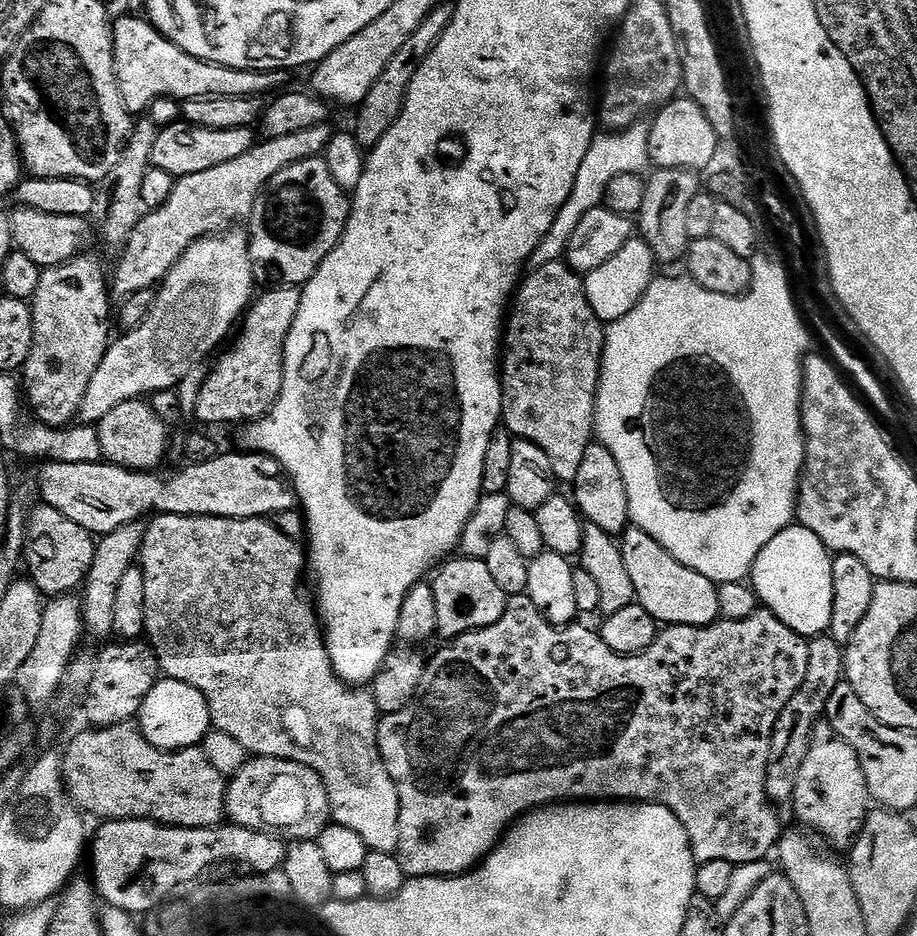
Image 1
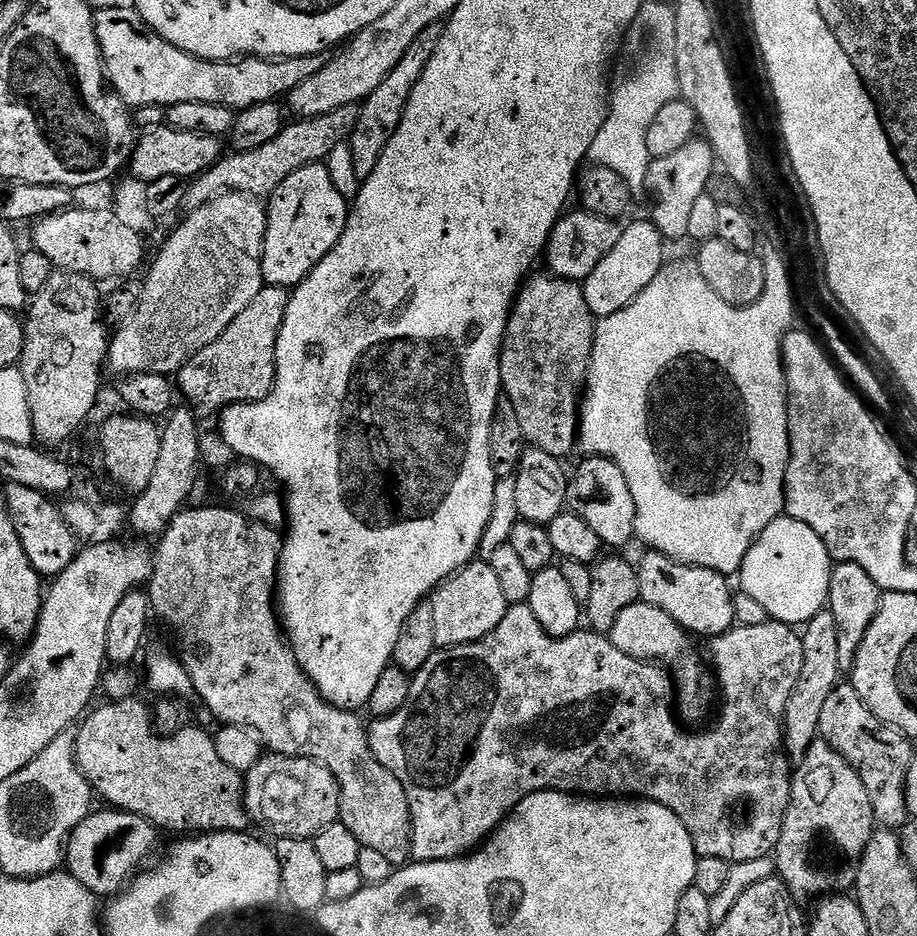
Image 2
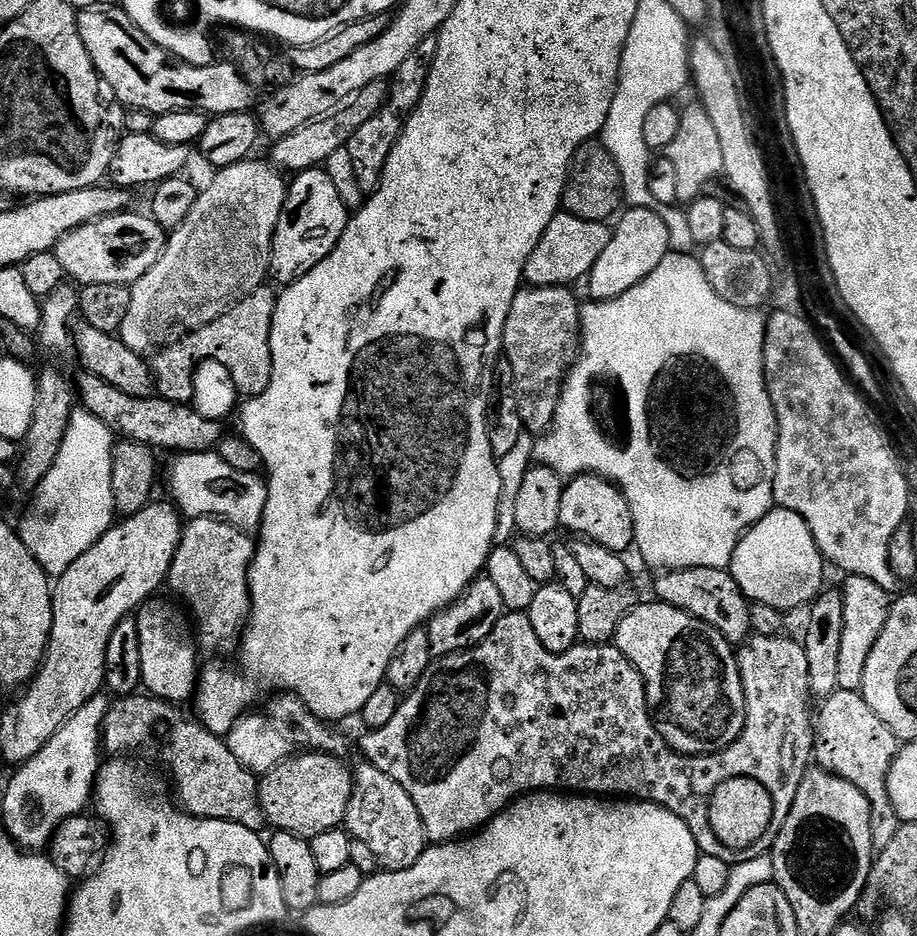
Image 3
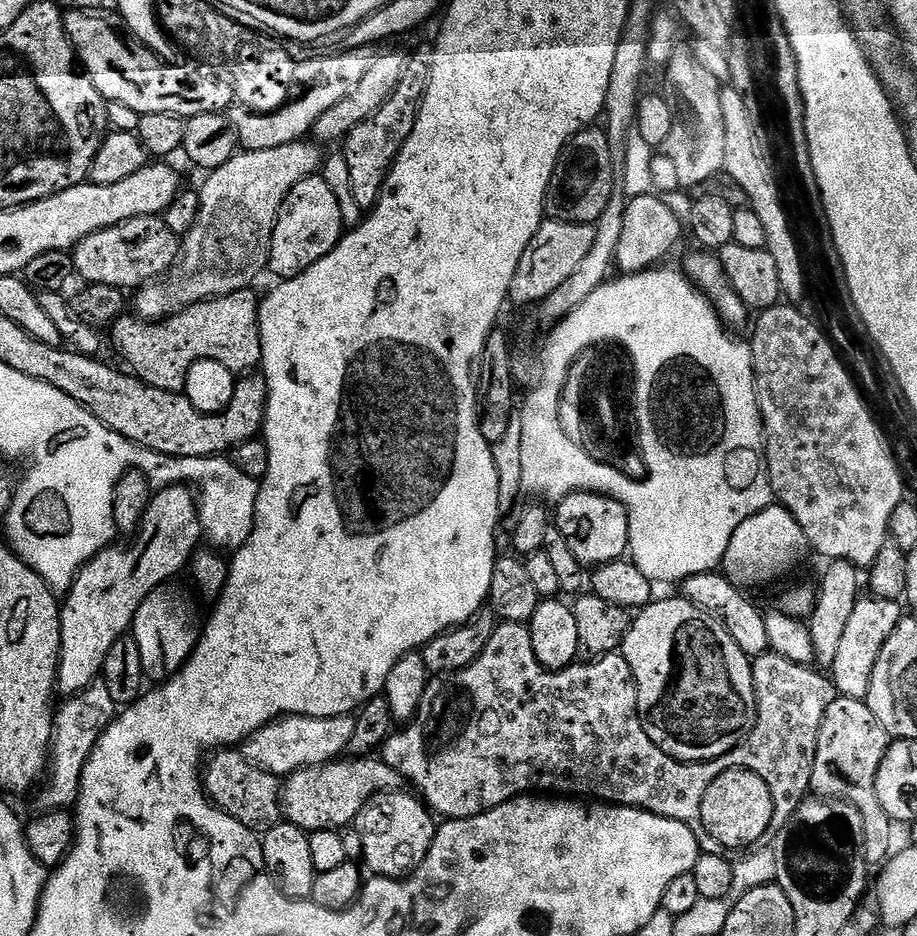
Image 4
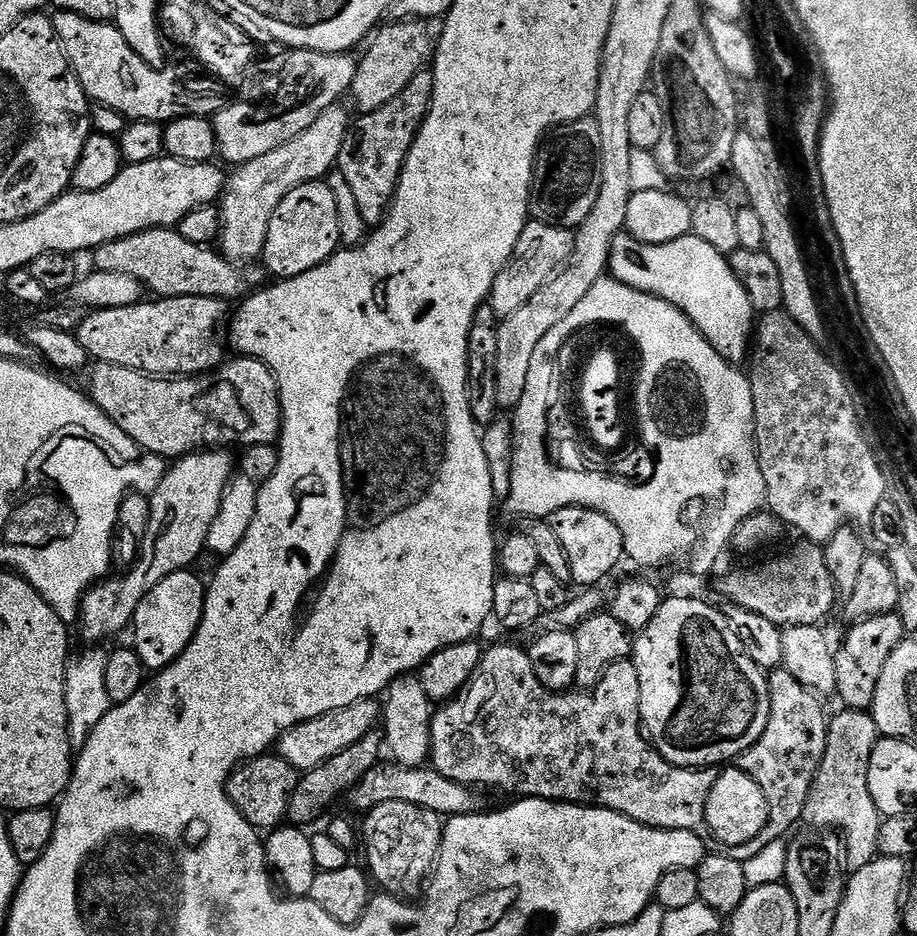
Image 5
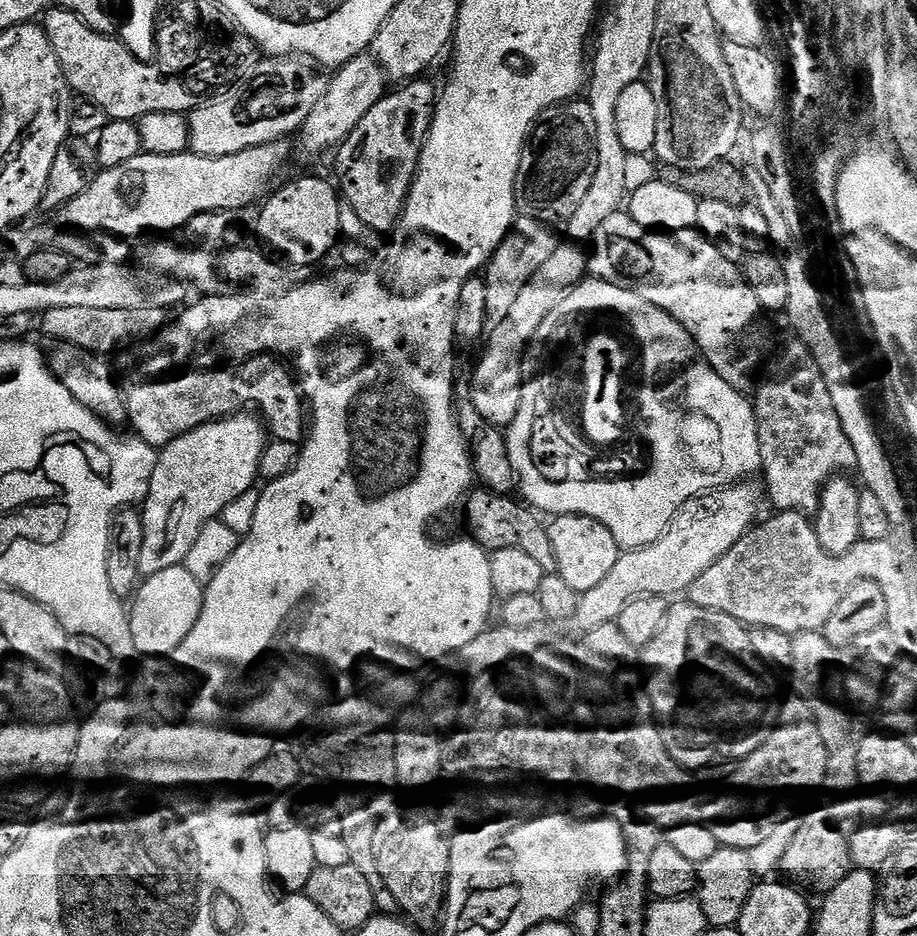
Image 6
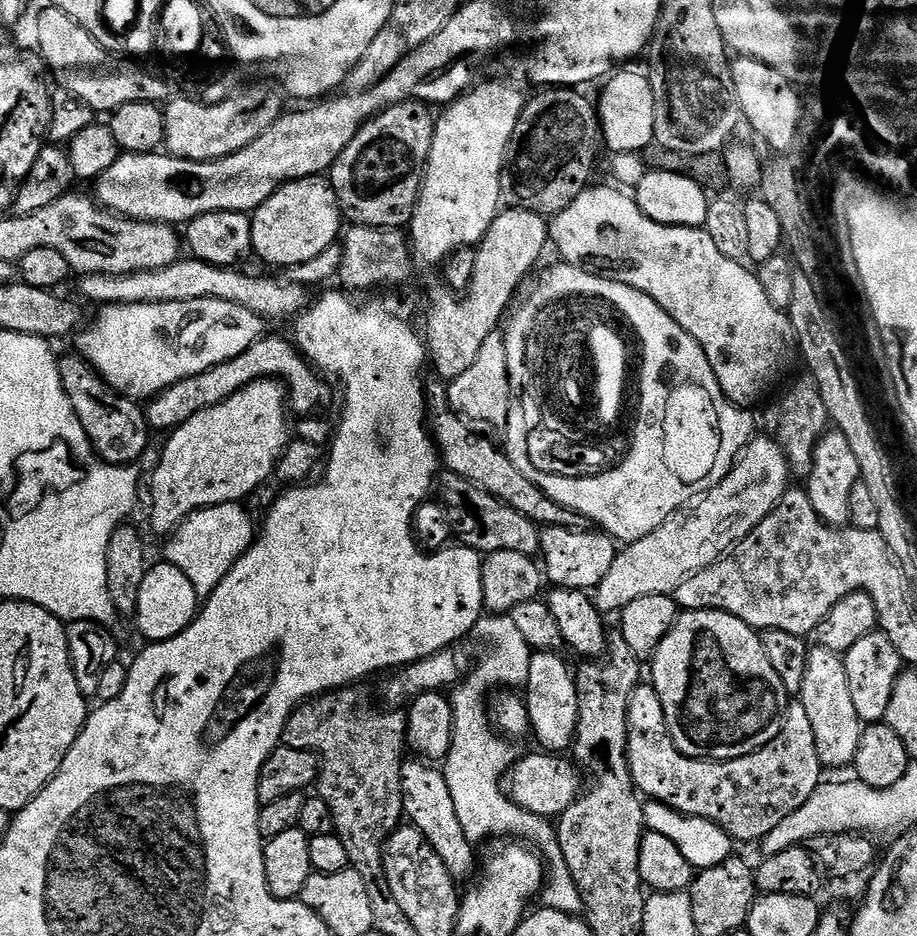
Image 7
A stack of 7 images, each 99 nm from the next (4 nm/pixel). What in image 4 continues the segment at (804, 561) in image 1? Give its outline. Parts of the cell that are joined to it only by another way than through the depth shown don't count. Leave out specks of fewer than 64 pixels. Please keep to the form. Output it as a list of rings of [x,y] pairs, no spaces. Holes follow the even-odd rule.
[[[773,502],[758,514],[746,518],[746,522],[734,530],[734,538],[730,538],[730,546],[726,546],[722,574],[741,590],[756,588],[786,575],[799,562],[804,548],[806,552],[804,532],[796,519],[779,503]]]

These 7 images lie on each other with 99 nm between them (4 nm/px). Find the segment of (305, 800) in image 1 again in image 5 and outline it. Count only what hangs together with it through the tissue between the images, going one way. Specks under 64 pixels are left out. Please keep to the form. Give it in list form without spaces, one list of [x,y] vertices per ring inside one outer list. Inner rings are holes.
[[[381,762],[376,767],[371,768],[366,775],[360,779],[355,788],[350,793],[352,804],[356,808],[371,810],[377,808],[382,802],[406,802],[414,806],[422,806],[426,810],[438,813],[442,818],[453,816],[471,816],[477,812],[485,811],[486,804],[480,796],[481,793],[475,787],[459,784],[442,774],[438,774],[436,769],[431,766],[421,766],[419,768],[407,768],[395,762]]]

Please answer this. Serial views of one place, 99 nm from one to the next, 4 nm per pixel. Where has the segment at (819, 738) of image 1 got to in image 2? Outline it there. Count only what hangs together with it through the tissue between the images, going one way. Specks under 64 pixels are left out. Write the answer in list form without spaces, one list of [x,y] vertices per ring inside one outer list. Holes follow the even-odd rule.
[[[817,738],[807,756],[799,761],[792,777],[792,797],[782,822],[782,834],[776,843],[774,859],[776,876],[798,902],[819,901],[833,894],[844,894],[855,885],[858,866],[872,833],[877,827],[876,815],[870,806],[870,794],[862,786],[862,778],[826,741]]]

